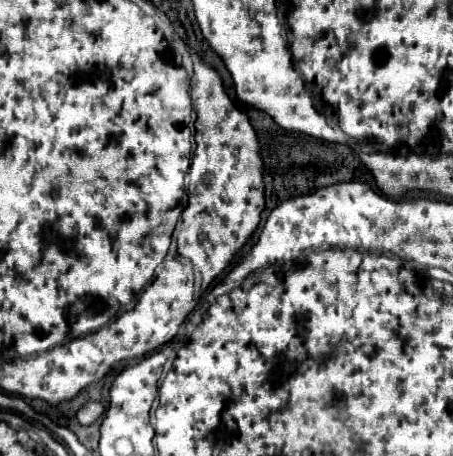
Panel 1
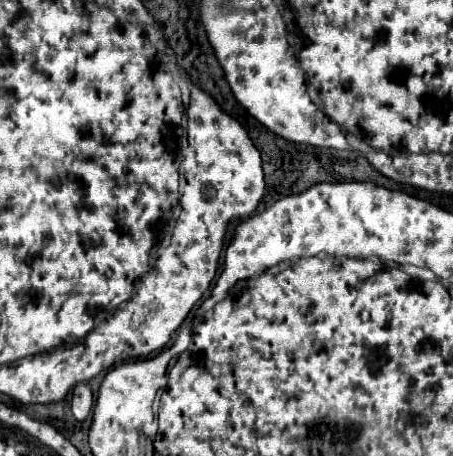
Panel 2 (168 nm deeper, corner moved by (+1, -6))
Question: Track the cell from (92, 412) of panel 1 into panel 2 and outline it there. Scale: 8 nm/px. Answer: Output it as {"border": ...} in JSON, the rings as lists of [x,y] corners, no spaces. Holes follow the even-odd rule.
{"border":[[[79,383],[73,389],[73,399],[71,399],[71,413],[77,421],[83,421],[93,409],[93,393],[87,383]]]}

